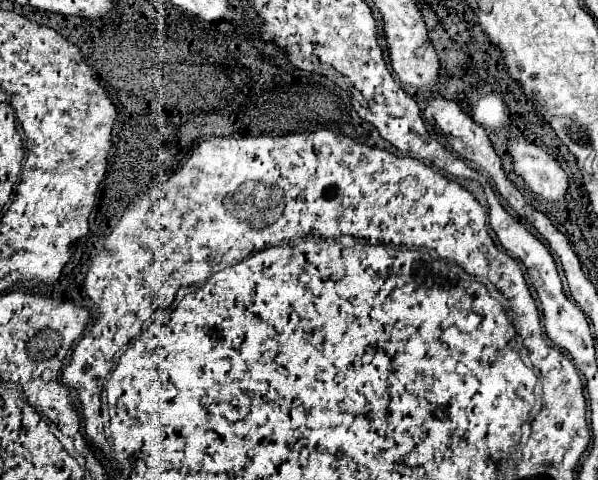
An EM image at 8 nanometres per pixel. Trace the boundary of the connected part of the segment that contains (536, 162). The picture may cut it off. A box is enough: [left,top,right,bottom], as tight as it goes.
[508,139,568,201]

